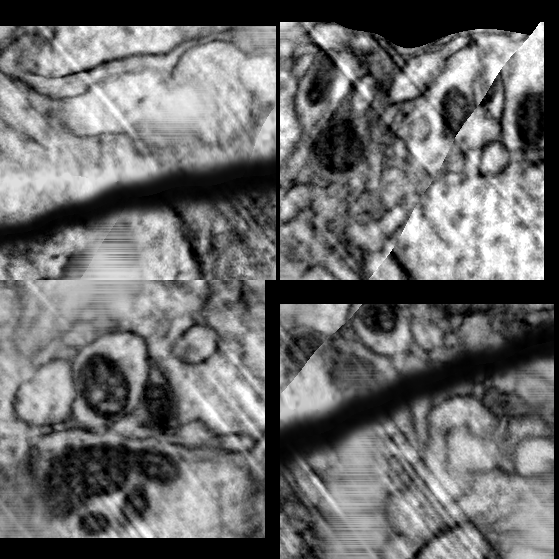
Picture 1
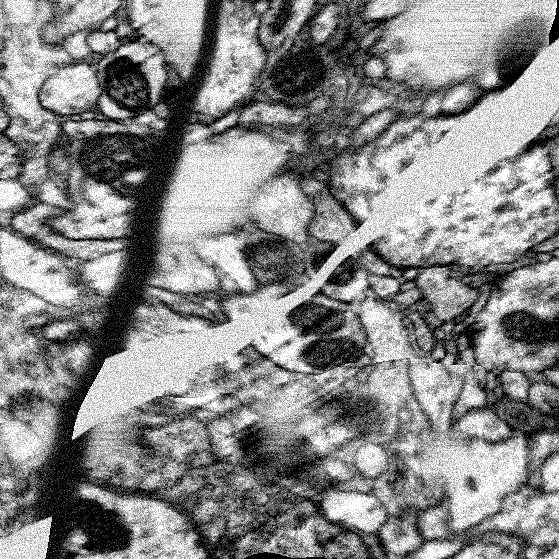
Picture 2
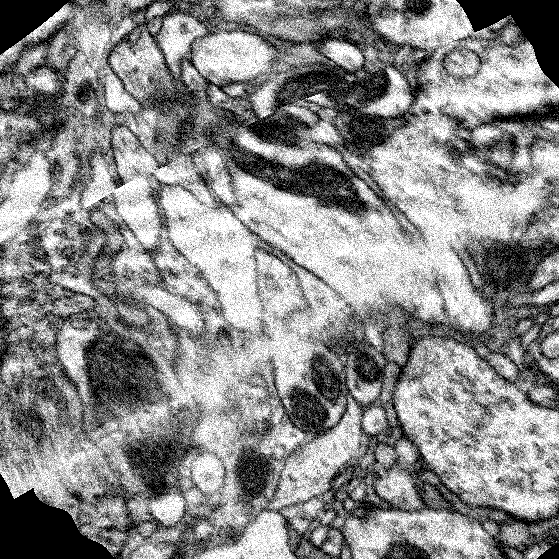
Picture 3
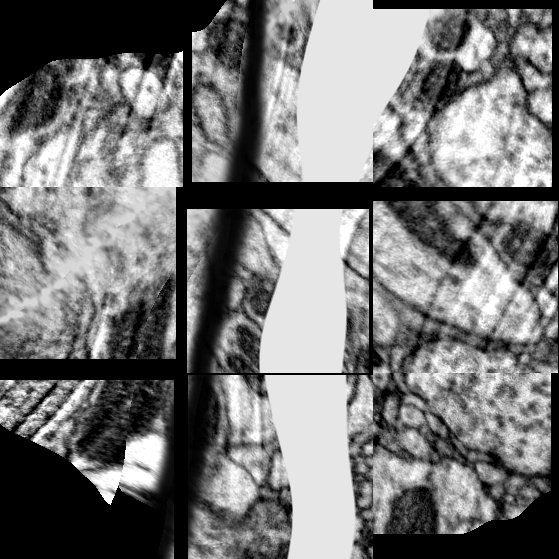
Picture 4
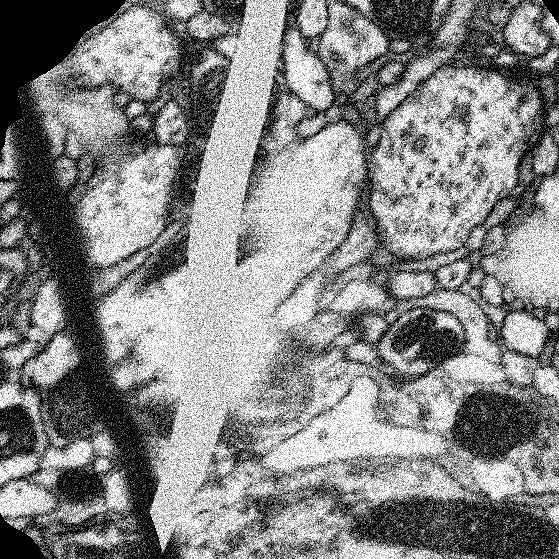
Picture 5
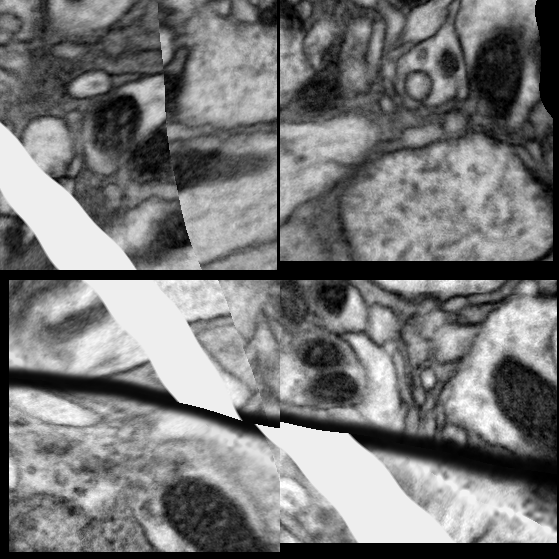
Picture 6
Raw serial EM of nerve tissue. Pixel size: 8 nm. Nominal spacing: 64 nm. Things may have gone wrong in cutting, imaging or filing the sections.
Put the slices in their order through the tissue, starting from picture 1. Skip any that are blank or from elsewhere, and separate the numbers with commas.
1, 2, 3, 6, 4, 5

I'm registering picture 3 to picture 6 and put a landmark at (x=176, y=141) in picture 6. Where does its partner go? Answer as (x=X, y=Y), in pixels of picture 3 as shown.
(x=348, y=169)

